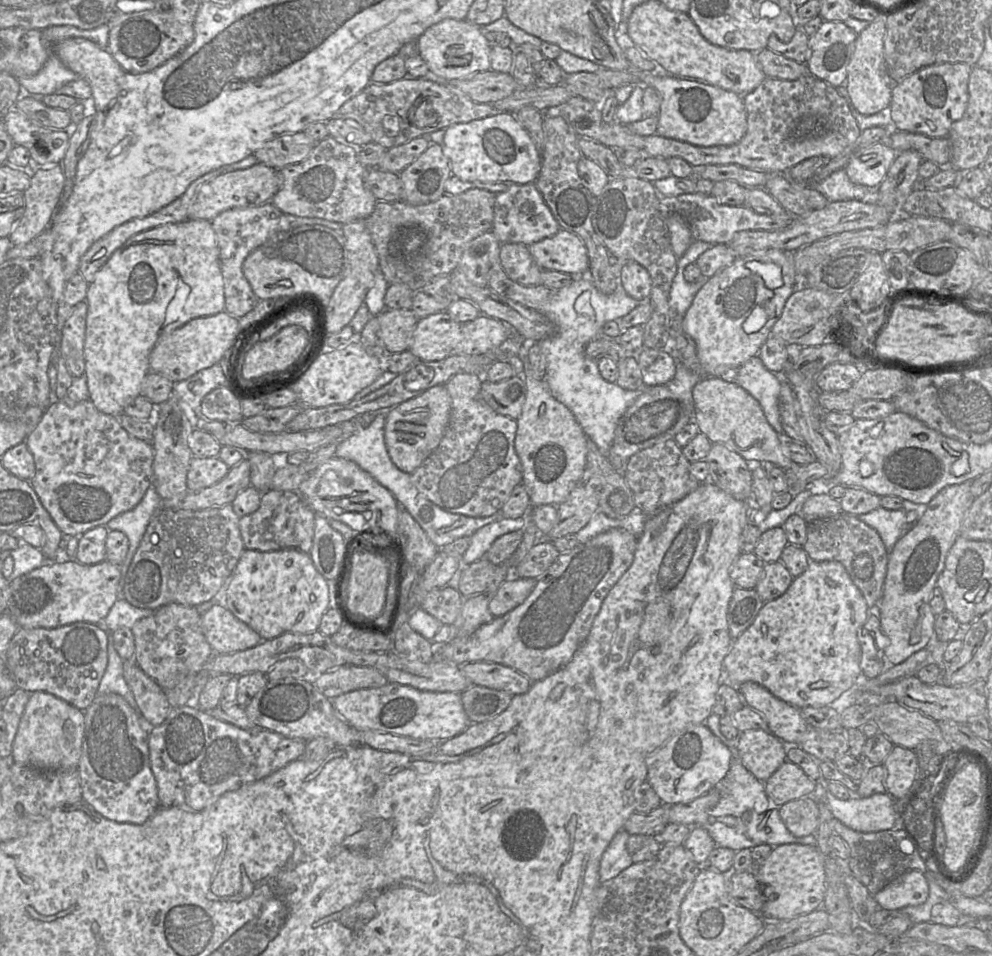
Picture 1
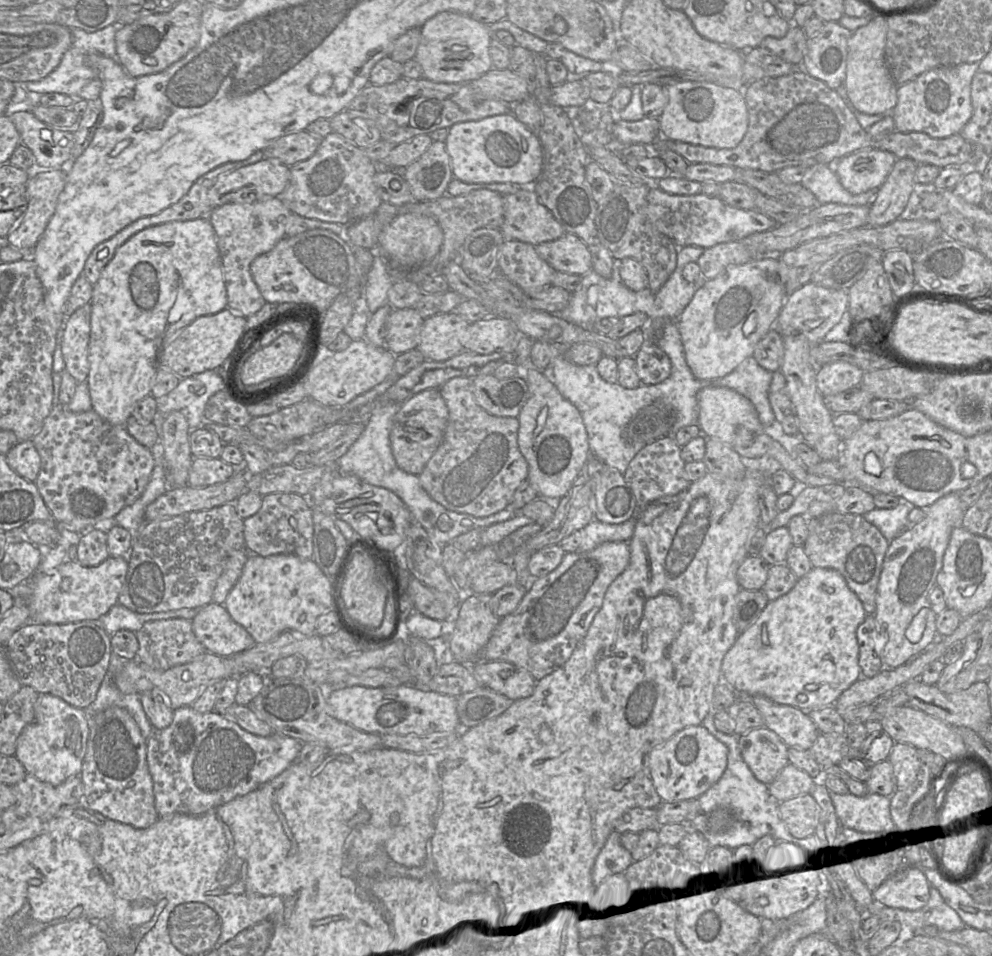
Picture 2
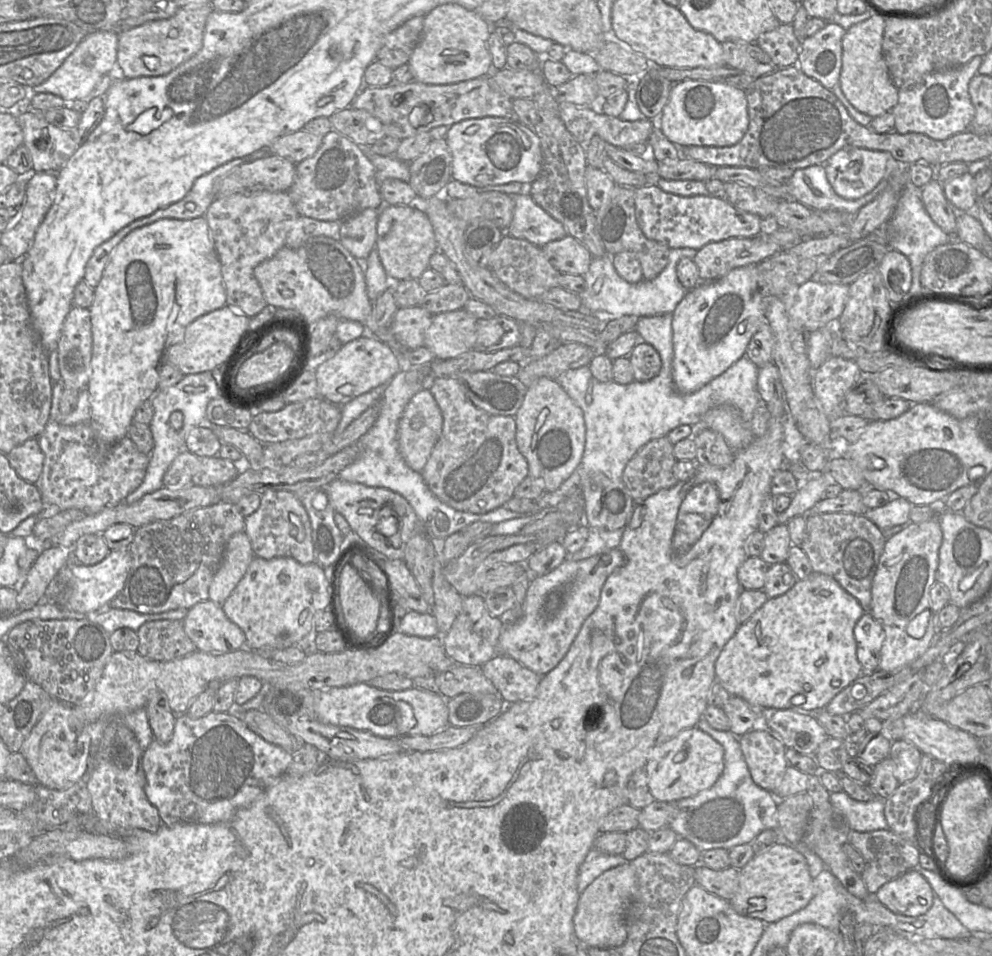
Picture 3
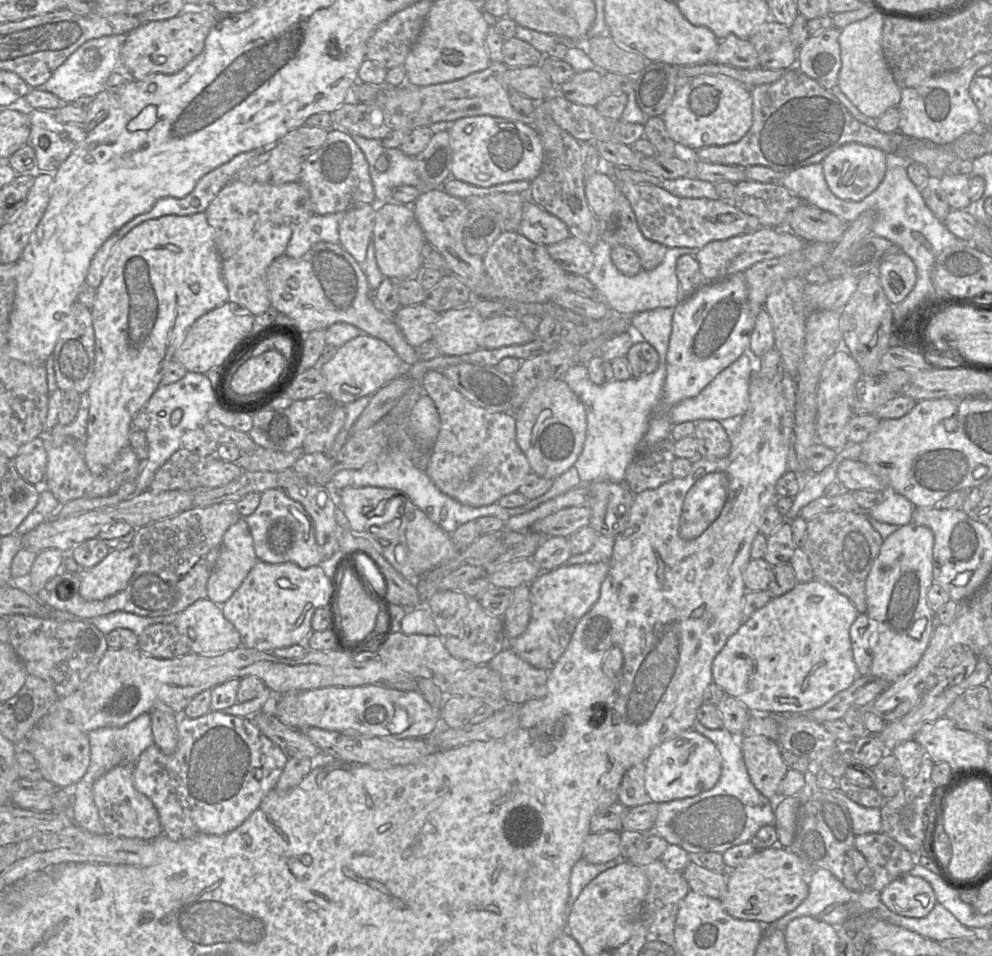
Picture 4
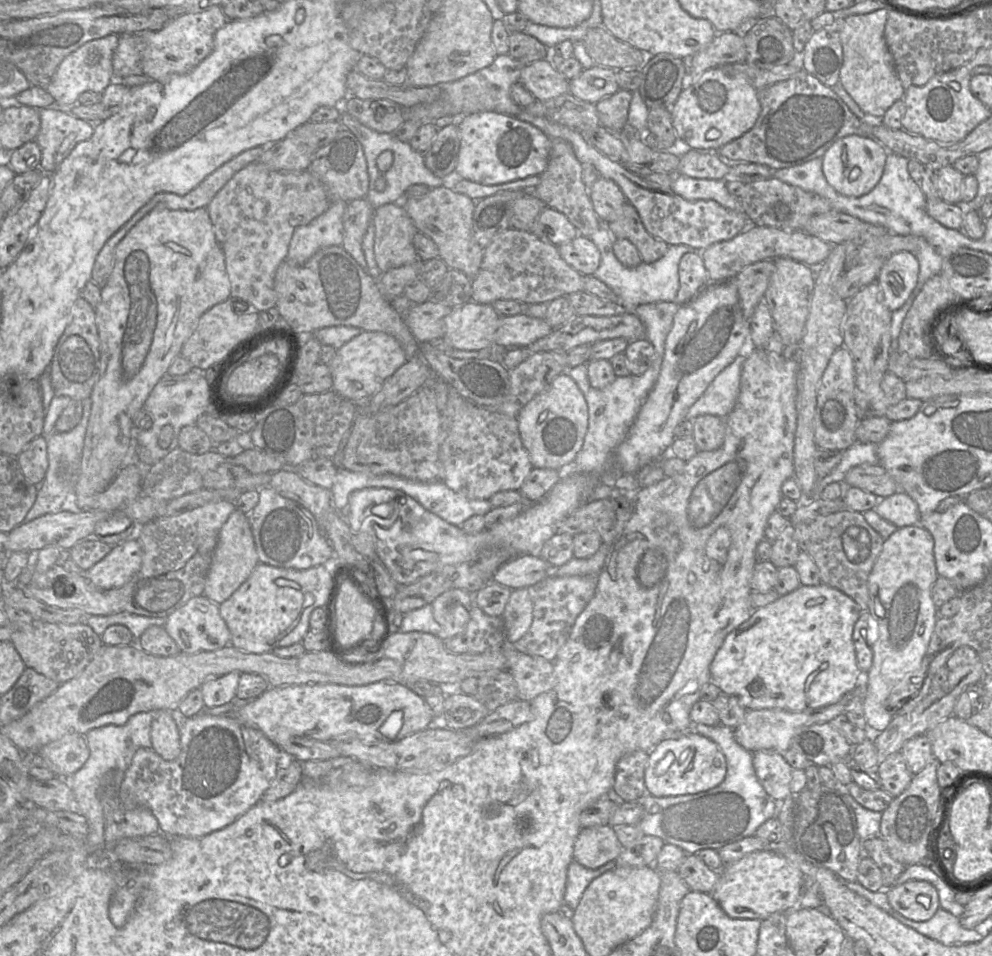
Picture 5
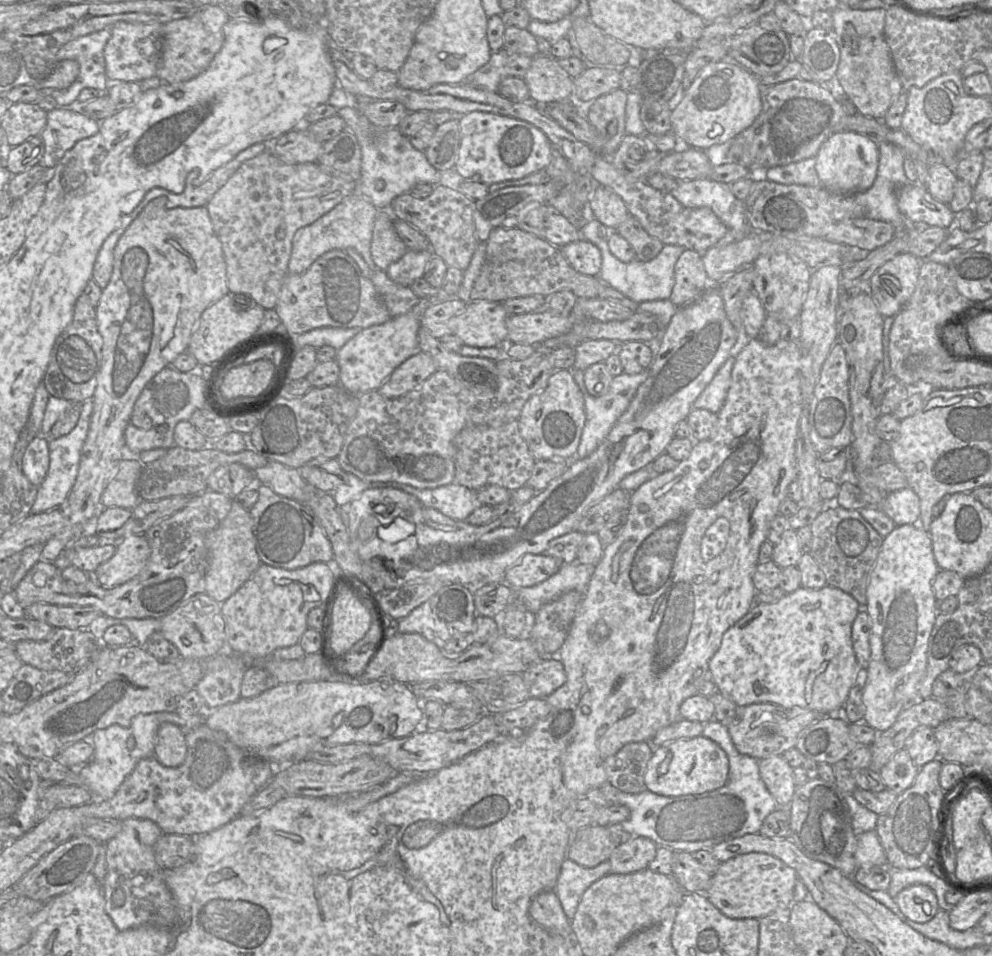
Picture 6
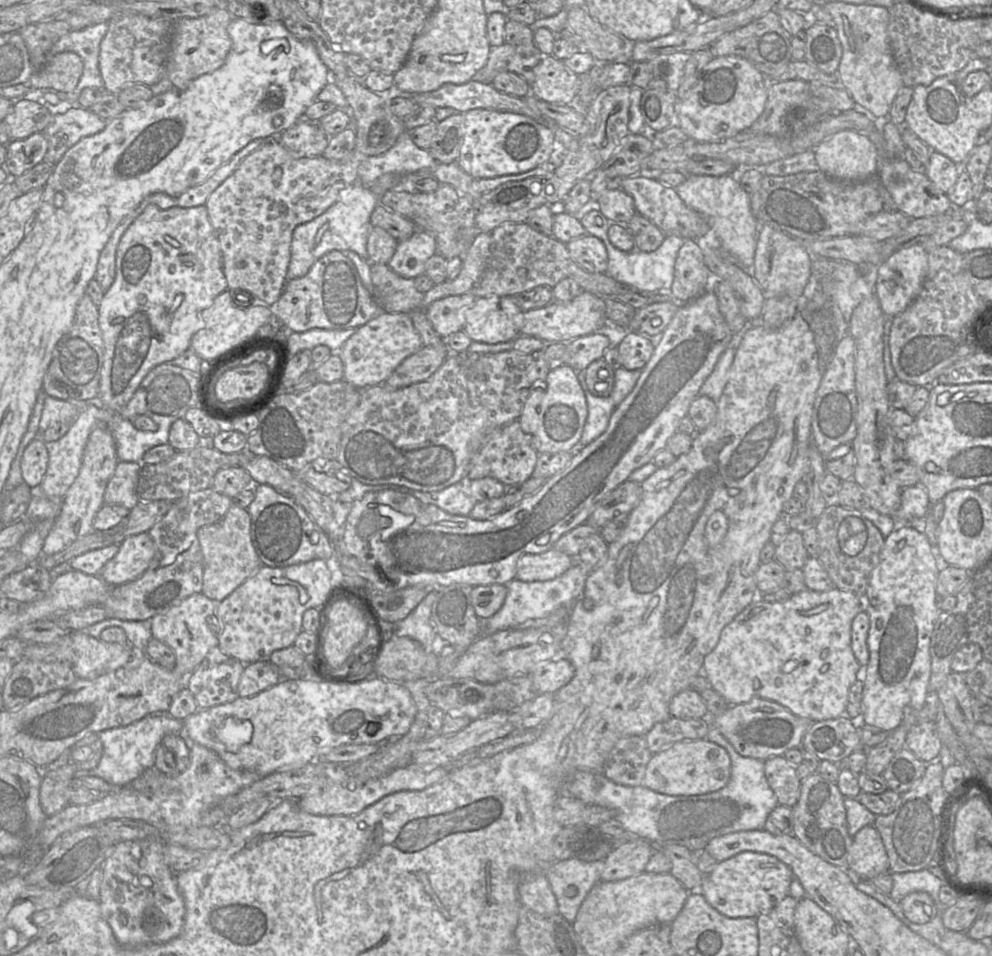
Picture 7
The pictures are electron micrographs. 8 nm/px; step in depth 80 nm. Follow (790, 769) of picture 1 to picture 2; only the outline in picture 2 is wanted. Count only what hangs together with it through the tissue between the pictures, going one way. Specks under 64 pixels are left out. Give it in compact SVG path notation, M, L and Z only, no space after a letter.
M788 763L768 785L770 794L779 802L809 794L815 780L808 773Z

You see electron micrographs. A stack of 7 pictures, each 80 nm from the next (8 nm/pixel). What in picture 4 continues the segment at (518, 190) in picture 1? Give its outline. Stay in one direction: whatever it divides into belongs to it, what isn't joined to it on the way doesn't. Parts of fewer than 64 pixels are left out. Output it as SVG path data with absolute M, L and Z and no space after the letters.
M528 197L523 206L523 217L517 232L543 246L558 243L570 236L569 229L562 220Z

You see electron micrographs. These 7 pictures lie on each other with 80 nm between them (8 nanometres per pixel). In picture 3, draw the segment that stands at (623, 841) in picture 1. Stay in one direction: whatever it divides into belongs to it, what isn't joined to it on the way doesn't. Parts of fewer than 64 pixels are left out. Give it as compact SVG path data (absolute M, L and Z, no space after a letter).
M593 847L580 865L578 871L578 893L583 893L583 891L603 872L624 863L628 863L628 861L625 860L622 855L604 854Z

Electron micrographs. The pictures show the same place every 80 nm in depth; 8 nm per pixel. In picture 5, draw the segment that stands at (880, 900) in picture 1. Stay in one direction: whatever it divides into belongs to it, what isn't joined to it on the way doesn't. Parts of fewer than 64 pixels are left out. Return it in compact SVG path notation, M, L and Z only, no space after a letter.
M909 880L885 890L891 907L915 922L930 920L940 907L937 890L927 881Z

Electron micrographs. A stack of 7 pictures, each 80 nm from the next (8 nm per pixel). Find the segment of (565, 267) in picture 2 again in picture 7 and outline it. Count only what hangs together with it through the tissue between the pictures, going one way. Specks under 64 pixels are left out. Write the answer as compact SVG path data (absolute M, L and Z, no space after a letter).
M586 234L566 244L572 260L589 273L606 273L608 254L604 243L597 237Z

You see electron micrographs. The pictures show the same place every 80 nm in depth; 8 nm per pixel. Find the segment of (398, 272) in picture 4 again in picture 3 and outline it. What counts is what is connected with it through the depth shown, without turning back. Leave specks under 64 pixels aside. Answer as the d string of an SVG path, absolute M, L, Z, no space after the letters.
M421 204L406 206L384 205L379 210L375 249L389 279L415 279L429 268L431 256L438 250L432 224Z

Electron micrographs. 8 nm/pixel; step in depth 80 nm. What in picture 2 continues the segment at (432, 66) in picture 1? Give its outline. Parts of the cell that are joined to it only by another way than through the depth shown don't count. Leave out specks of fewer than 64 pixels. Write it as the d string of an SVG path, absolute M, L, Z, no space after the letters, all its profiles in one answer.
M444 11L428 19L421 27L420 42L414 59L420 64L425 79L436 83L470 83L492 69L489 53L492 31L470 15Z

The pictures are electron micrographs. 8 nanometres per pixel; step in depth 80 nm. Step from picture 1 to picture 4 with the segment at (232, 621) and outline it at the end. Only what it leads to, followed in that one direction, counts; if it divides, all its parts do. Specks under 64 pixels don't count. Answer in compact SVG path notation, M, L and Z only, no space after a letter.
M207 598L177 614L173 625L194 654L216 656L241 646L240 634L223 616L221 605Z

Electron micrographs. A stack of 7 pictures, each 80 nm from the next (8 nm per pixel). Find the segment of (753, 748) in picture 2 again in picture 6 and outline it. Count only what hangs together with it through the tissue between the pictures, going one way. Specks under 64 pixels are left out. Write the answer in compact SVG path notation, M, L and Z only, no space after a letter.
M782 755L759 760L760 776L779 807L788 807L797 789L793 769Z

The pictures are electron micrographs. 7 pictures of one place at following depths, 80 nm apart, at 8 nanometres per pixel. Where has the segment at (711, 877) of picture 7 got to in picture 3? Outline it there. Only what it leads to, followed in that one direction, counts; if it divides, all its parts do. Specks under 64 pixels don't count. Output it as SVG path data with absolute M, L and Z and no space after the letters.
M776 843L756 853L739 870L739 887L729 902L738 914L770 924L803 909L813 896L813 878L806 858L793 844Z

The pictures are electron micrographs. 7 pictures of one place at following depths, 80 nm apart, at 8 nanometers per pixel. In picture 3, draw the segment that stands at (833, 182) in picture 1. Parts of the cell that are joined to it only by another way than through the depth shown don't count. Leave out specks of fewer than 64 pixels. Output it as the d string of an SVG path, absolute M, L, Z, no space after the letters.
M814 165L795 170L786 187L788 198L806 205L813 211L838 210L855 215L887 187L888 178L885 174L882 181L871 192L859 199L847 200L832 188L827 180L825 166Z

